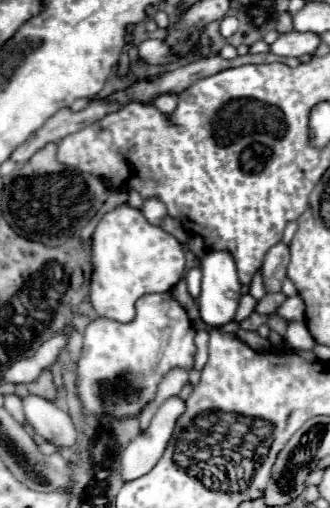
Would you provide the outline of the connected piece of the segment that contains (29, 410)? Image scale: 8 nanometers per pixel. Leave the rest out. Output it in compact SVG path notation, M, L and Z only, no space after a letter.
M26 396L22 398L22 408L26 424L32 426L32 430L44 440L54 442L60 448L76 442L76 430L70 416L54 402L44 400L40 396Z

